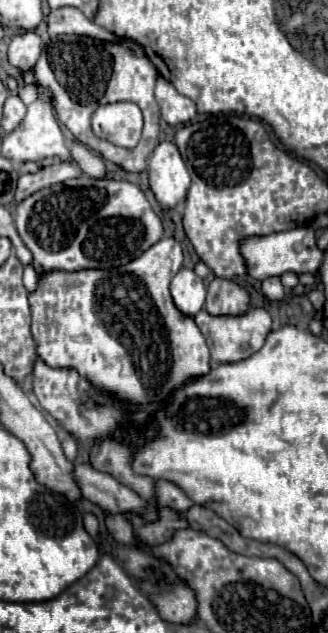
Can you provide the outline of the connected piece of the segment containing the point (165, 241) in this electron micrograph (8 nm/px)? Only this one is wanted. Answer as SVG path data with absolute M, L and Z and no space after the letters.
M162 238L148 252L138 256L126 266L102 270L50 270L44 272L38 280L38 288L28 292L30 312L32 312L32 338L36 344L38 356L52 368L72 366L86 376L96 388L102 392L114 392L120 400L128 402L132 408L132 416L128 420L128 442L102 440L100 446L90 448L92 466L96 470L104 470L116 476L122 484L128 484L134 492L138 492L144 500L152 500L154 480L148 476L136 476L130 468L130 458L134 448L144 444L154 436L152 414L160 408L160 400L166 400L170 392L186 384L196 376L204 376L210 372L210 350L202 332L198 330L192 316L182 314L168 290L172 276L182 268L182 248L174 238Z

